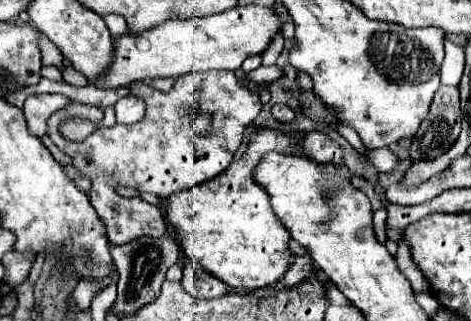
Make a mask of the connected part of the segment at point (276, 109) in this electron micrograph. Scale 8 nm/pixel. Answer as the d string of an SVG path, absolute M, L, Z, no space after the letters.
M278 103L278 105L272 107L272 115L274 115L280 123L292 123L292 121L294 121L294 111L292 111L288 105L282 105L282 103Z

